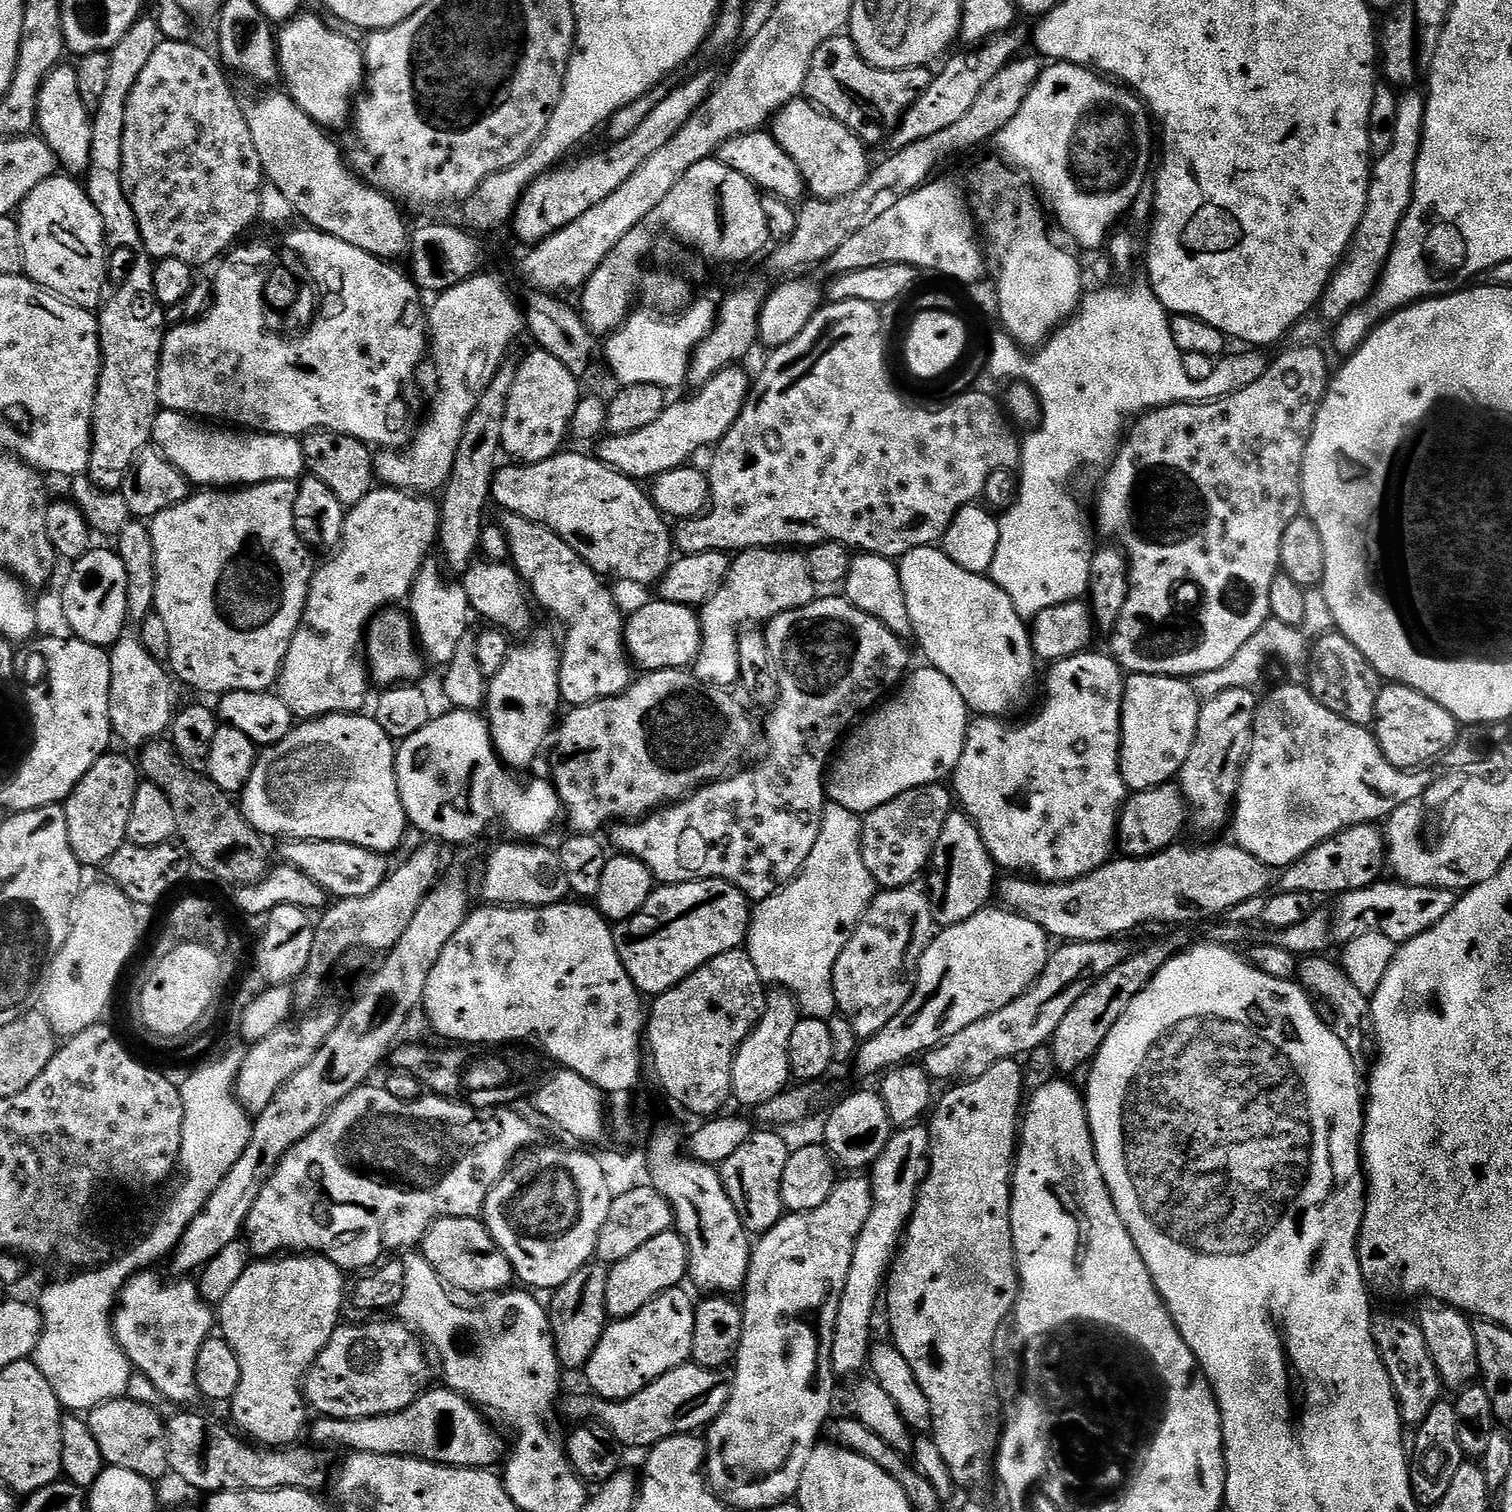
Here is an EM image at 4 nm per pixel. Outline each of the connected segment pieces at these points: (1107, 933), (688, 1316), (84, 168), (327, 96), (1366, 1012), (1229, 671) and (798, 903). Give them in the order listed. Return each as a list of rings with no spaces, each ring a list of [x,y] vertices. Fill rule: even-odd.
[[[1178,842],[1163,852],[1155,852],[1153,856],[1113,858],[1089,876],[1065,884],[1046,884],[1034,878],[1008,874],[997,879],[994,896],[999,907],[1030,918],[1030,922],[1038,922],[1050,938],[1056,939],[1057,936],[1057,941],[1073,944],[1114,940],[1123,937],[1123,932],[1132,932],[1143,924],[1177,926],[1195,925],[1198,920],[1215,921],[1248,898],[1263,896],[1269,891],[1268,865],[1254,858],[1254,854],[1246,854],[1246,850],[1239,848],[1235,842],[1227,843],[1212,844],[1209,848],[1187,848],[1183,842]]]
[[[683,1287],[666,1290],[658,1298],[651,1300],[638,1314],[627,1316],[624,1320],[612,1320],[602,1334],[602,1342],[598,1342],[598,1350],[590,1358],[590,1362],[582,1369],[582,1376],[588,1379],[593,1393],[601,1400],[625,1400],[638,1390],[642,1390],[650,1382],[662,1378],[670,1370],[689,1363],[692,1358],[694,1342],[694,1314],[696,1304],[684,1293]]]
[[[71,63],[57,64],[56,69],[42,82],[36,103],[36,122],[39,135],[44,137],[50,150],[54,150],[57,165],[68,174],[87,173],[90,166],[92,112],[78,94],[78,74]]]
[[[304,15],[293,16],[281,27],[284,29],[279,29],[276,37],[280,80],[293,102],[306,110],[315,124],[333,130],[347,116],[349,119],[353,115],[354,97],[366,80],[364,50],[350,37],[335,32],[322,17]]]
[[[1324,954],[1303,957],[1298,964],[1298,980],[1321,1005],[1324,1003],[1336,1011],[1336,1021],[1331,1025],[1334,1034],[1338,1034],[1350,1058],[1354,1058],[1354,1066],[1364,1074],[1371,1069],[1376,1052],[1376,1041],[1372,1035],[1372,1002],[1369,996],[1356,989],[1350,978],[1346,978],[1343,967],[1328,958]]]
[[[1307,589],[1303,602],[1305,605],[1303,631],[1289,628],[1285,623],[1270,618],[1263,624],[1262,629],[1258,630],[1258,633],[1254,634],[1250,641],[1246,642],[1246,645],[1238,650],[1237,654],[1234,654],[1234,658],[1226,666],[1220,668],[1220,670],[1208,671],[1206,674],[1193,679],[1192,685],[1197,695],[1203,699],[1208,699],[1218,695],[1222,690],[1255,687],[1255,683],[1261,678],[1262,670],[1270,656],[1280,658],[1281,662],[1286,666],[1287,679],[1291,683],[1303,683],[1306,678],[1305,664],[1310,638],[1323,635],[1325,632],[1331,631],[1334,626],[1332,615],[1329,612],[1329,607],[1326,606],[1325,596],[1321,589]],[[1305,630],[1310,635],[1309,640],[1303,633]]]
[[[825,803],[818,842],[814,842],[810,858],[806,858],[804,867],[795,880],[791,880],[780,891],[759,901],[752,908],[752,921],[748,924],[746,951],[754,962],[754,970],[758,970],[765,985],[791,992],[801,1013],[814,1020],[827,1020],[829,1016],[837,1015],[832,989],[834,962],[838,962],[838,954],[842,954],[842,950],[848,945],[853,928],[864,917],[878,891],[870,870],[866,870],[866,862],[862,862],[860,822],[861,817],[846,810],[846,806]]]

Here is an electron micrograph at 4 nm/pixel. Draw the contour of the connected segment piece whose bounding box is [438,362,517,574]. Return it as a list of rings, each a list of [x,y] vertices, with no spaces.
[[[505,363],[478,398],[478,406],[462,430],[462,442],[458,442],[458,454],[454,458],[452,473],[442,489],[444,500],[440,504],[438,552],[444,555],[443,563],[449,573],[463,574],[467,568],[472,567],[480,551],[480,531],[486,523],[484,507],[492,500],[492,478],[498,467],[496,455],[502,452],[502,422],[506,422],[506,402],[514,386],[516,369],[515,363]]]

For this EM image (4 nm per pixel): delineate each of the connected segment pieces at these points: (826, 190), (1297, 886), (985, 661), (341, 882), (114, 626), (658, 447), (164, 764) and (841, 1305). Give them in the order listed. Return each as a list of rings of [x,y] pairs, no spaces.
[[[791,100],[781,112],[772,117],[770,131],[778,146],[782,146],[782,150],[794,160],[794,166],[798,166],[805,189],[815,199],[846,198],[846,194],[854,194],[854,190],[866,182],[870,163],[869,149],[864,141],[849,128],[842,126],[842,122],[820,111],[811,100]]]
[[[1359,824],[1353,828],[1347,828],[1345,832],[1339,832],[1337,836],[1332,836],[1329,840],[1324,840],[1320,844],[1315,844],[1298,862],[1294,862],[1289,868],[1283,869],[1279,873],[1279,891],[1282,892],[1306,892],[1313,898],[1319,896],[1332,896],[1351,892],[1353,888],[1369,888],[1371,884],[1377,883],[1381,879],[1381,872],[1386,866],[1386,841],[1381,829],[1376,824]]]
[[[933,546],[931,548],[919,548],[918,550],[910,550],[910,554],[900,557],[898,561],[900,577],[902,578],[902,590],[906,594],[906,610],[908,611],[908,622],[910,625],[911,635],[916,635],[916,640],[920,643],[920,648],[924,651],[924,656],[931,667],[936,668],[942,674],[946,674],[946,678],[950,678],[950,682],[958,690],[958,694],[962,694],[962,698],[968,704],[969,709],[977,717],[980,718],[1004,718],[1007,712],[1012,712],[1024,699],[1028,696],[1028,687],[1032,684],[1032,671],[1038,667],[1037,661],[1034,659],[1032,651],[1032,638],[1030,635],[1029,625],[1026,623],[1025,617],[1018,614],[1018,610],[1014,606],[1014,602],[1010,602],[1008,595],[1003,592],[1000,587],[987,575],[979,572],[971,572],[970,570],[962,570],[962,566],[958,566],[953,560],[944,553],[943,547]]]
[[[290,840],[279,845],[280,860],[283,863],[302,870],[309,878],[314,878],[318,886],[328,892],[329,897],[349,900],[350,898],[366,898],[366,894],[374,894],[382,882],[386,882],[390,871],[389,857],[382,852],[375,852],[362,846],[354,846],[346,842],[333,840]]]
[[[94,546],[82,558],[71,565],[68,581],[60,604],[64,607],[64,620],[75,639],[90,642],[94,646],[107,649],[125,635],[124,624],[129,623],[126,606],[126,566],[122,566],[119,552],[111,547]]]
[[[733,366],[714,374],[710,382],[699,385],[693,391],[696,393],[689,400],[669,403],[662,414],[650,422],[650,426],[634,430],[634,434],[605,435],[595,445],[596,459],[637,482],[651,482],[670,470],[685,467],[691,461],[688,460],[691,456],[698,455],[703,448],[711,449],[719,444],[730,426],[738,422],[738,414],[742,414],[753,386],[750,376],[748,380],[742,369]]]
[[[161,738],[153,740],[139,753],[138,767],[143,779],[147,783],[158,786],[162,794],[166,794],[166,799],[170,802],[170,807],[174,809],[174,822],[176,823],[176,836],[179,843],[188,851],[191,863],[196,864],[204,872],[209,872],[216,880],[221,880],[224,884],[256,884],[264,879],[270,871],[268,864],[268,852],[264,849],[265,837],[246,822],[246,818],[240,813],[239,803],[229,793],[218,790],[214,786],[211,778],[203,772],[196,772],[182,758],[178,758],[178,750],[167,739]]]
[[[913,1126],[910,1128],[902,1128],[902,1129],[893,1131],[892,1137],[890,1139],[888,1139],[888,1144],[884,1147],[879,1158],[876,1159],[875,1164],[873,1164],[870,1169],[870,1179],[872,1181],[872,1209],[870,1210],[870,1218],[866,1218],[866,1226],[862,1226],[862,1234],[858,1234],[858,1242],[854,1246],[854,1258],[850,1262],[850,1270],[848,1271],[848,1277],[846,1278],[846,1286],[842,1290],[842,1294],[840,1295],[840,1301],[838,1302],[838,1314],[836,1315],[836,1321],[834,1322],[834,1338],[832,1339],[832,1345],[830,1346],[830,1362],[832,1363],[832,1372],[838,1378],[844,1378],[844,1376],[852,1376],[852,1375],[853,1375],[852,1377],[855,1377],[857,1374],[860,1374],[860,1373],[855,1374],[855,1372],[860,1372],[862,1370],[865,1371],[866,1365],[868,1363],[868,1354],[874,1343],[874,1337],[872,1337],[872,1319],[874,1319],[876,1316],[876,1303],[878,1303],[879,1300],[881,1303],[882,1289],[885,1287],[886,1277],[898,1255],[898,1249],[901,1247],[901,1244],[902,1244],[902,1237],[905,1235],[909,1220],[912,1219],[912,1211],[915,1210],[915,1208],[916,1208],[916,1196],[918,1195],[918,1193],[920,1193],[920,1186],[921,1186],[921,1184],[923,1184],[924,1177],[927,1175],[928,1175],[928,1129],[927,1129],[927,1127]]]

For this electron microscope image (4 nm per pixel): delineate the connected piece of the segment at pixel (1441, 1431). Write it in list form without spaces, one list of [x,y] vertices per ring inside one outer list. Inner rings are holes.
[[[1441,1398],[1426,1414],[1426,1418],[1416,1429],[1416,1441],[1410,1444],[1410,1463],[1408,1473],[1412,1483],[1412,1493],[1421,1509],[1430,1510],[1450,1490],[1450,1482],[1454,1482],[1454,1474],[1458,1474],[1466,1457],[1462,1446],[1458,1446],[1458,1422],[1456,1421],[1455,1403]]]

